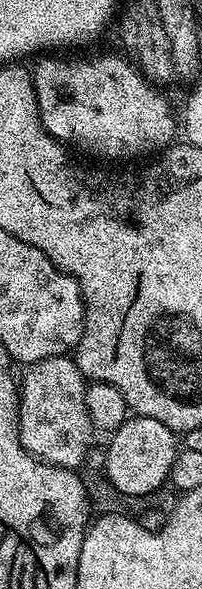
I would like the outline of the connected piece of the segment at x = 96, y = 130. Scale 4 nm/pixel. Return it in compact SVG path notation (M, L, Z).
M59 53L42 54L42 59L37 64L32 64L31 74L41 123L58 143L70 148L78 147L101 159L137 159L140 155L152 156L154 153L164 152L174 142L173 134L176 131L178 133L179 123L178 120L177 123L173 120L173 111L169 108L168 101L124 54L77 55L74 59L64 59L55 54Z

